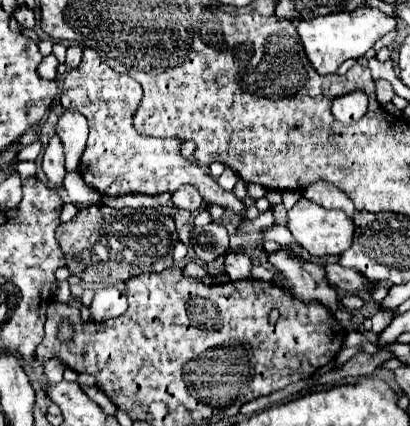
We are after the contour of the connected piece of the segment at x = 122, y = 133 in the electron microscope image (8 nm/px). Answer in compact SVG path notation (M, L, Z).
M90 48L84 50L78 68L66 72L64 92L60 98L62 108L82 112L90 124L88 144L78 166L78 172L82 174L84 182L106 198L118 198L138 192L154 196L162 192L174 192L182 184L192 184L200 190L206 202L220 204L222 208L230 208L236 214L244 216L244 204L232 192L224 192L208 174L208 168L198 168L194 162L186 160L180 154L180 138L144 138L134 130L132 116L140 100L142 86L130 76L118 74L106 64L102 64L100 56Z

